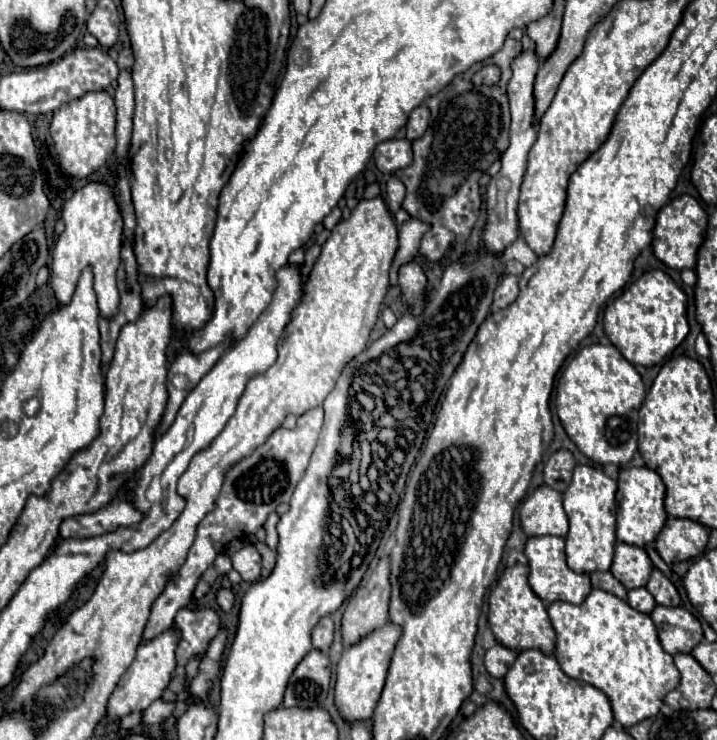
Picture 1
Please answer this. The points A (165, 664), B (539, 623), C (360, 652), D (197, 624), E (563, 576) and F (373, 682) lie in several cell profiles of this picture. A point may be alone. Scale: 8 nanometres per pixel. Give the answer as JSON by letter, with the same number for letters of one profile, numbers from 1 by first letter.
{"A":1,"B":2,"C":3,"D":4,"E":5,"F":3}

